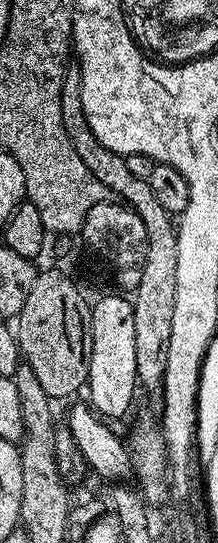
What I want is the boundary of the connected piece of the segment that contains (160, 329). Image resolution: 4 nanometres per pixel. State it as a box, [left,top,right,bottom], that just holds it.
[59,61,179,400]

